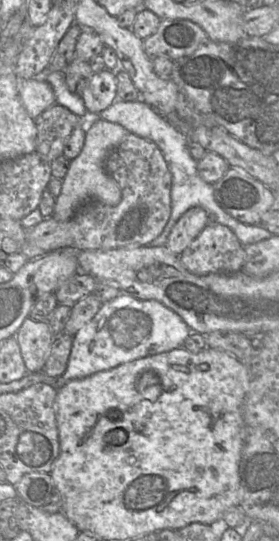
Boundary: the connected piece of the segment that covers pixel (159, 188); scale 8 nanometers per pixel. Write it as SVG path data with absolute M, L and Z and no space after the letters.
M128 133L109 151L104 168L122 191L120 203L110 206L90 201L67 221L47 218L26 229L26 239L19 250L28 260L63 247L73 247L79 251L108 251L147 246L162 233L171 214L172 175L159 147L149 140Z

